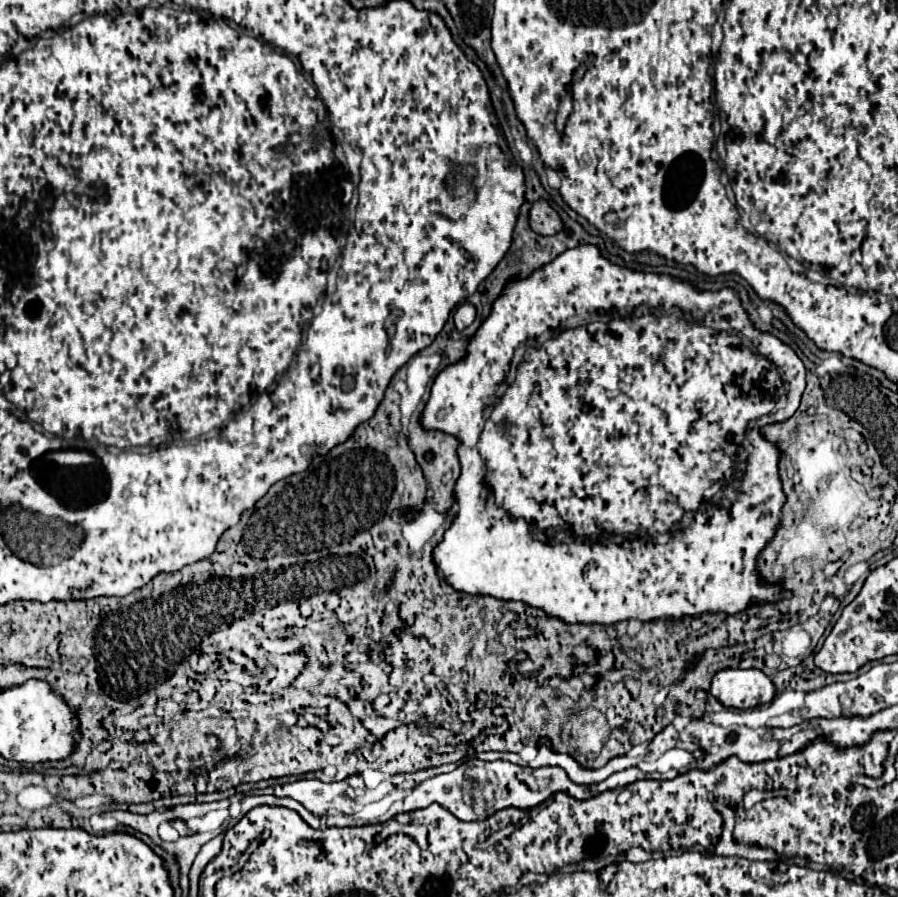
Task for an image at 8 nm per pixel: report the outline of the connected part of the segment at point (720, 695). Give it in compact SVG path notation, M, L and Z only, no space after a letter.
M721 670L713 676L711 694L727 708L755 708L775 698L769 676L757 670Z

